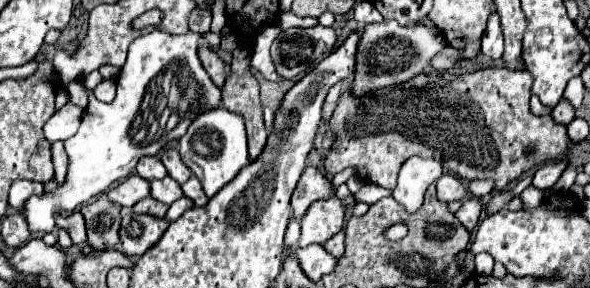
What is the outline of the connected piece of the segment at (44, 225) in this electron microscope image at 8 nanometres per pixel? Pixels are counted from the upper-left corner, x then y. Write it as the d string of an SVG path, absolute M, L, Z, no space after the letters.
M154 30L150 34L144 34L140 38L136 38L128 50L128 60L124 64L124 68L118 74L118 90L116 90L116 98L112 102L100 102L92 90L88 90L88 106L84 110L82 116L82 124L78 128L78 132L68 138L64 142L68 158L70 158L70 166L68 166L68 176L66 176L66 184L60 188L54 188L50 192L46 192L46 196L32 196L26 202L24 214L26 220L30 224L30 232L54 232L56 222L54 222L54 212L62 210L62 212L74 212L76 206L86 204L90 198L98 196L100 192L104 192L106 188L110 188L112 182L116 180L124 180L132 174L132 170L136 168L138 160L142 156L156 156L168 142L178 140L180 136L186 134L188 126L192 120L184 118L178 122L178 126L168 132L162 134L162 138L158 142L152 144L136 144L130 136L132 130L132 122L140 110L144 92L148 82L158 76L162 72L162 68L166 68L170 64L170 60L180 60L184 64L188 64L192 76L196 78L196 82L200 84L202 92L206 92L206 108L204 110L214 110L220 106L222 102L222 90L208 80L206 70L202 68L200 60L198 60L198 45L202 34L188 32L184 36L174 36L174 34L166 34L160 30Z

